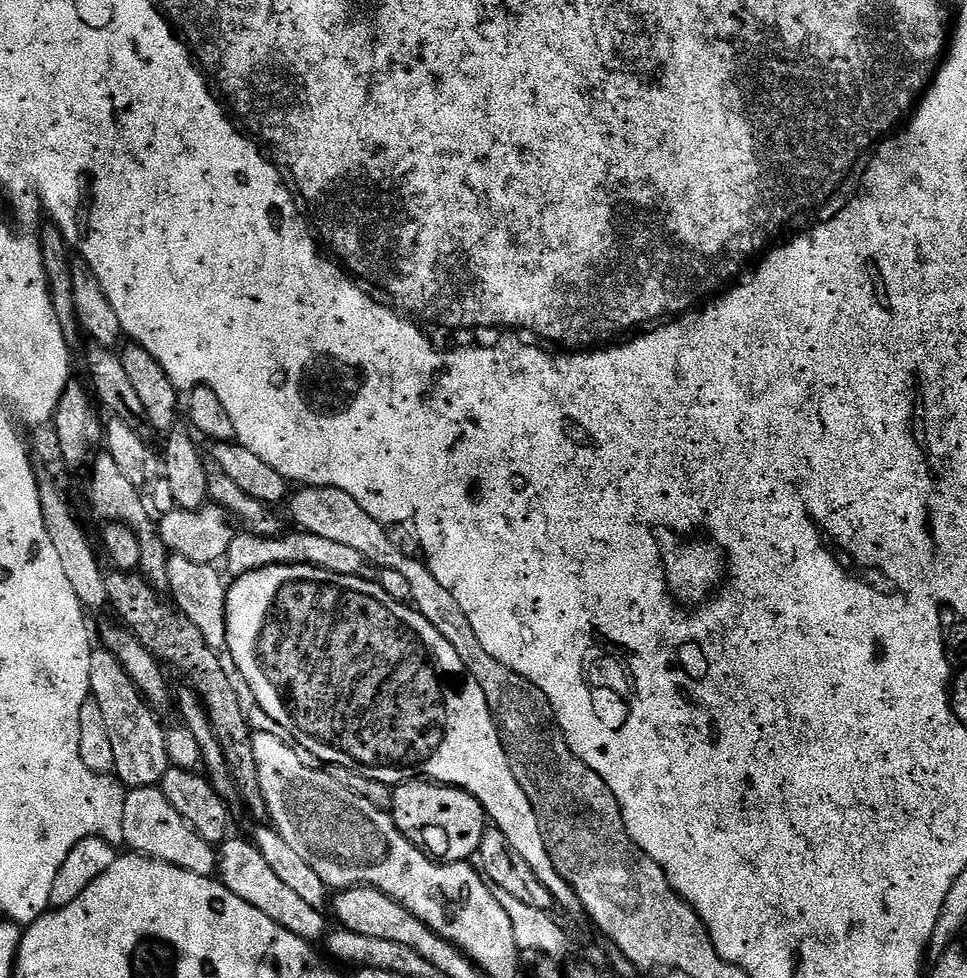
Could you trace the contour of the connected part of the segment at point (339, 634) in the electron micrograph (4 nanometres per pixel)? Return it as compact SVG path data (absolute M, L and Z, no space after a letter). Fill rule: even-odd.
M275 564L269 568L247 572L245 576L237 576L231 581L226 602L226 634L228 635L226 651L233 655L237 670L246 678L247 685L253 690L255 698L258 698L258 705L262 706L262 710L266 710L266 714L283 728L289 737L293 736L291 739L309 757L317 756L324 763L321 765L337 764L340 768L349 768L350 771L357 772L368 780L377 780L380 784L388 784L387 786L403 784L406 780L427 778L435 783L447 784L469 792L482 805L487 819L495 827L500 828L502 834L506 834L510 846L514 846L514 850L518 850L518 854L522 854L522 858L526 858L526 862L534 866L534 874L542 878L542 886L546 886L553 901L557 905L561 904L568 912L579 913L582 907L578 894L554 866L546 850L546 842L542 842L538 814L534 806L530 806L530 798L526 798L526 790L522 790L522 786L518 786L518 778L514 778L514 770L506 758L504 743L500 740L496 720L486 702L486 694L482 694L482 686L478 686L476 679L468 673L462 658L458 658L458 650L454 650L454 646L450 646L450 642L446 642L446 638L442 638L442 634L438 634L438 630L434 630L434 626L430 626L430 622L426 622L424 615L417 612L411 603L403 604L390 598L390 594L386 594L386 590L382 590L382 586L375 579L364 579L363 575L334 574L330 570L322 570L318 566L309 564Z

